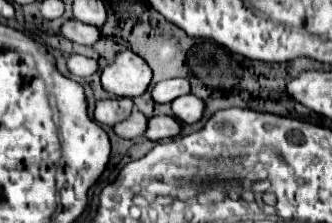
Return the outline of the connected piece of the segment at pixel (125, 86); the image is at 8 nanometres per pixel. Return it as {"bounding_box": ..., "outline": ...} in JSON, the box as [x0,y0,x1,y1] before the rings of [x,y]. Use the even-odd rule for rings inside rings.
{"bounding_box":[101,49,151,97],"outline":[[[125,49],[115,55],[101,73],[103,89],[115,97],[141,95],[151,83],[149,65],[133,51]]]}

